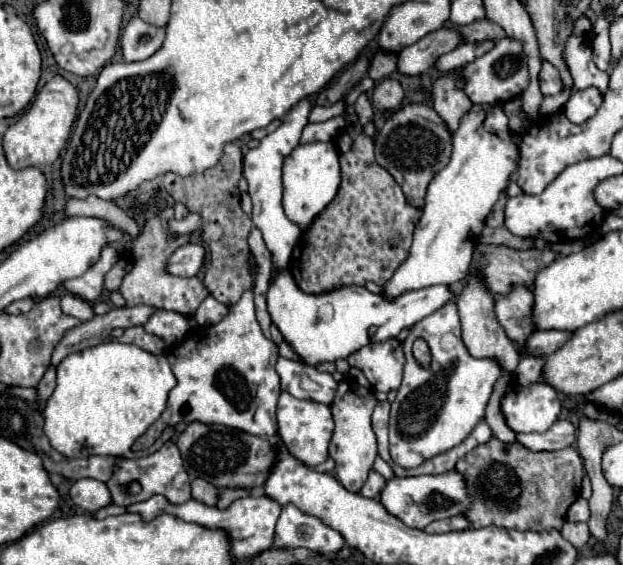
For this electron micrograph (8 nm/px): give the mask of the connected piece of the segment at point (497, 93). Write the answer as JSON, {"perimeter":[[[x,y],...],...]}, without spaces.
{"perimeter":[[[501,38],[493,50],[475,58],[461,72],[465,78],[465,92],[475,104],[505,104],[521,94],[525,86],[529,86],[529,68],[521,42],[513,38]]]}

